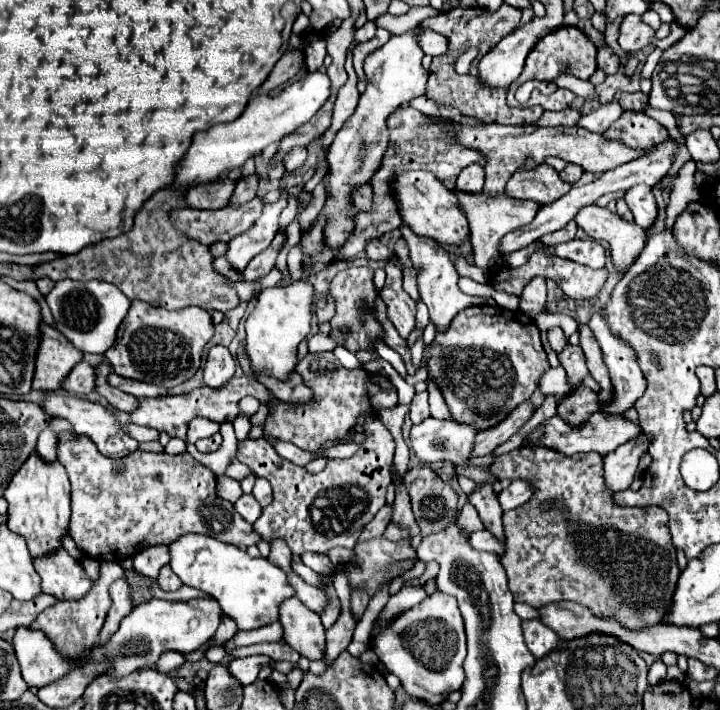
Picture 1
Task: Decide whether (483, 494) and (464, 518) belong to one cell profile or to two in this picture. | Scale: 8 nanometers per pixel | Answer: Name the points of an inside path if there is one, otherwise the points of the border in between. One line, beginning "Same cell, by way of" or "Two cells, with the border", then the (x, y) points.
Two cells, with the border (469, 503), (476, 508), (476, 511), (479, 513), (480, 519), (482, 520), (482, 523), (484, 523), (485, 528)

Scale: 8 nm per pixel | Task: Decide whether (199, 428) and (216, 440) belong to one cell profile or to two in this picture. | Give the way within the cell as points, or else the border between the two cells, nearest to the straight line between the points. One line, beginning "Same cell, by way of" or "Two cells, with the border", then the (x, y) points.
Two cells, with the border (193, 446), (196, 444), (196, 441), (200, 441), (200, 439), (207, 439), (208, 437), (211, 437), (212, 435), (215, 435), (216, 433), (220, 432)

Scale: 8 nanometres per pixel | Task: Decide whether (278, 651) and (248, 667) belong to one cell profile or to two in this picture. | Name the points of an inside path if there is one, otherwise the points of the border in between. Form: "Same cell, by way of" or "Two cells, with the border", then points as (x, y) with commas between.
Two cells, with the border (232, 659), (239, 659), (247, 656), (262, 654), (271, 657), (273, 659), (273, 662)

